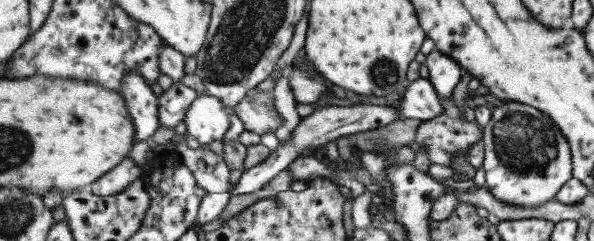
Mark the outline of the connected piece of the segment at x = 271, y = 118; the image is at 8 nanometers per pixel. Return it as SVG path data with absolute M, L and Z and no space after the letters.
M258 87L246 95L234 112L243 122L244 129L261 136L284 125L284 119L276 109L274 95L270 91L260 91Z

